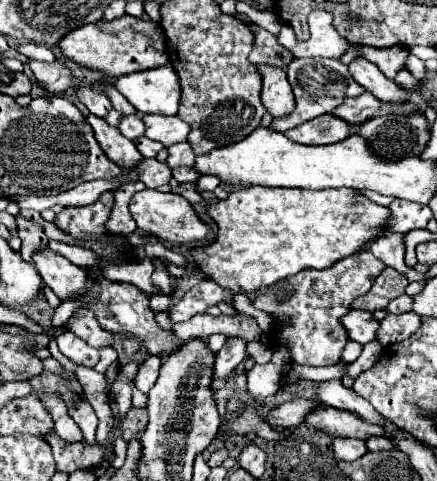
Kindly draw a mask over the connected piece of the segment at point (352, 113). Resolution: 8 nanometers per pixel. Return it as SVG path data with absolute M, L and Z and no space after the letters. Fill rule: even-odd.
M365 90L357 98L347 98L347 102L343 102L343 106L337 106L333 110L333 114L347 120L349 124L361 124L361 122L373 118L383 108L383 104L385 102L381 102L369 90Z

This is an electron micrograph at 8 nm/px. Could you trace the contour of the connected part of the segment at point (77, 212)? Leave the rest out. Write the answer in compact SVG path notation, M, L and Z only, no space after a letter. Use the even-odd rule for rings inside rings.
M101 194L99 200L93 206L81 206L81 208L63 208L61 214L57 214L55 224L69 232L71 236L83 240L81 246L91 248L101 256L103 260L111 262L115 254L125 252L121 246L109 244L111 236L105 230L105 222L113 208L113 194Z

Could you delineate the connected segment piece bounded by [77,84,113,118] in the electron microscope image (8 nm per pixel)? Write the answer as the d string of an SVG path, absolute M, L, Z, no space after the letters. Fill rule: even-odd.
M81 84L81 86L77 88L77 96L79 96L79 100L87 106L87 110L89 110L91 114L95 114L95 116L105 118L105 116L109 114L109 110L113 108L107 96L103 96L103 94L99 94L99 92L93 92L91 86L87 86L87 84Z

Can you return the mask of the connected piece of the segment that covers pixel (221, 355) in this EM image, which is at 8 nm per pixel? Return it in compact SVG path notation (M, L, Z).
M229 338L225 342L225 346L217 352L215 356L215 366L213 366L213 380L223 380L229 374L233 374L233 370L241 364L241 360L245 360L245 342L235 342L233 338Z

